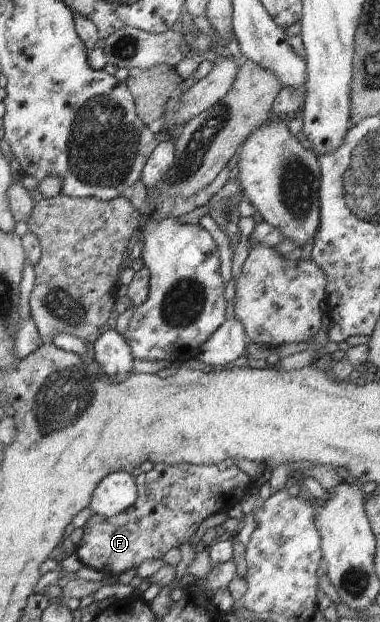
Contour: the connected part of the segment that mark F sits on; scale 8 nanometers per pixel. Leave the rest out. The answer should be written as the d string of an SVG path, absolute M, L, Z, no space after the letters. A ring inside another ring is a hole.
M227 459L216 465L194 465L191 463L177 463L164 465L154 463L153 470L141 473L136 480L138 490L137 500L118 515L105 518L94 514L82 527L83 535L75 545L75 553L81 562L88 567L99 570L105 574L117 575L126 570L135 570L145 560L159 560L162 556L175 548L180 547L195 531L201 522L215 512L229 512L237 503L241 503L243 496L251 495L252 480L235 464L233 459Z

